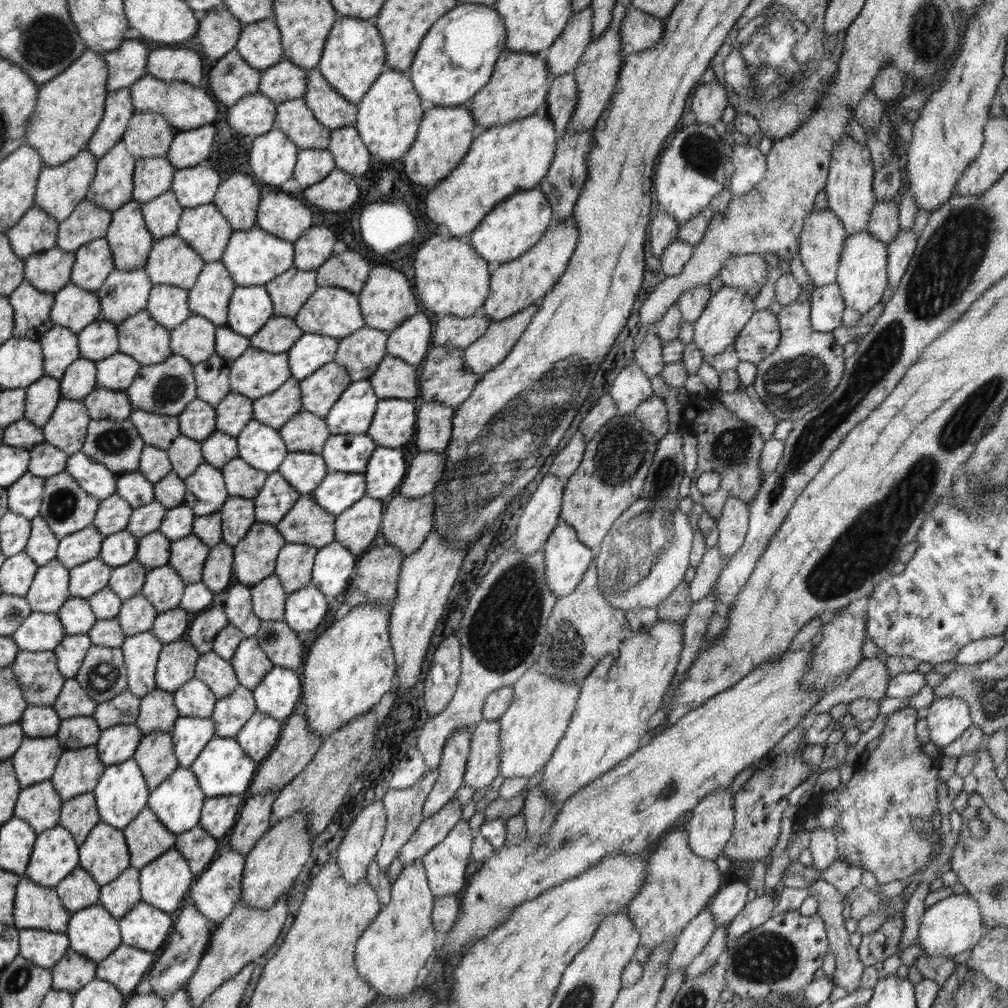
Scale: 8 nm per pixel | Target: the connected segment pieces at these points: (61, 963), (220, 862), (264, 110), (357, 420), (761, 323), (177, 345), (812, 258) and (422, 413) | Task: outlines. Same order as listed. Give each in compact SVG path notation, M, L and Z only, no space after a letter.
M72 949L51 968L52 989L74 994L80 987L95 979L97 963Z
M230 849L219 859L212 861L208 868L200 873L199 880L192 884L187 899L191 899L194 907L212 922L222 922L228 917L236 903L241 900L241 878L244 872L245 855Z
M258 92L228 107L226 127L236 133L260 136L273 128L277 104Z
M369 379L350 383L324 418L330 434L366 433L378 401Z
M769 309L757 310L736 335L732 345L740 361L757 365L776 350L780 335L777 315Z
M192 314L170 331L171 351L184 356L190 364L204 362L215 354L215 332L215 324Z
M828 207L822 210L812 209L811 211L812 214L806 218L799 238L800 258L814 287L828 286L836 282L840 253L848 235L842 222L830 212Z
M418 401L414 441L419 452L445 452L452 436L454 413L452 406Z

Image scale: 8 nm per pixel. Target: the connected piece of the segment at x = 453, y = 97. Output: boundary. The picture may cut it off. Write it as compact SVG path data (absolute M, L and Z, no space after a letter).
M463 3L454 7L446 16L442 16L432 23L432 28L421 40L420 46L412 59L408 75L416 92L425 105L431 106L465 106L483 86L488 84L492 76L497 58L506 44L506 29L504 21L495 6L486 4Z

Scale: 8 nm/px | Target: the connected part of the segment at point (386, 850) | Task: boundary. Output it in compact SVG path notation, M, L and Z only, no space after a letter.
M428 771L427 774L424 774L424 778L420 782L416 782L414 786L402 790L389 788L381 798L387 814L387 823L381 847L378 849L375 861L385 873L390 868L390 864L392 864L396 856L399 856L400 849L408 842L408 839L416 832L418 825L422 822L423 804L428 793L432 790L436 779L438 779L437 772Z

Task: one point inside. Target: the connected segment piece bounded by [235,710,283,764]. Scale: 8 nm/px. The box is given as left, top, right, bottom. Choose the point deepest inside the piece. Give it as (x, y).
(260, 733)

